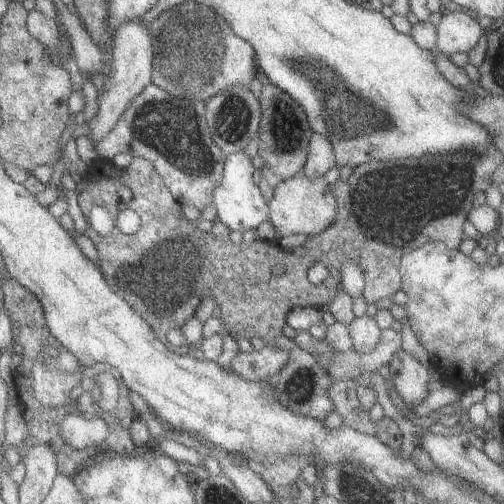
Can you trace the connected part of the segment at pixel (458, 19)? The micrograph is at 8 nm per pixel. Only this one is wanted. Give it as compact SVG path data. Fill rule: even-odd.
M463 9L442 15L435 27L437 39L434 50L448 56L472 50L480 37L487 32L480 27L478 19L472 18Z

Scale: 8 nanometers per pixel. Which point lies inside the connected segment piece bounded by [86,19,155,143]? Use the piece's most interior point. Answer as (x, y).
(130, 68)

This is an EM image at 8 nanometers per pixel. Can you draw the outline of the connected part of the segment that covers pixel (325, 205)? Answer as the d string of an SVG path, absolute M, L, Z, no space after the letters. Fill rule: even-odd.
M300 173L282 181L273 197L267 202L269 221L275 228L277 237L302 233L307 237L317 235L333 224L337 219L337 200L330 185L323 179L309 179Z

